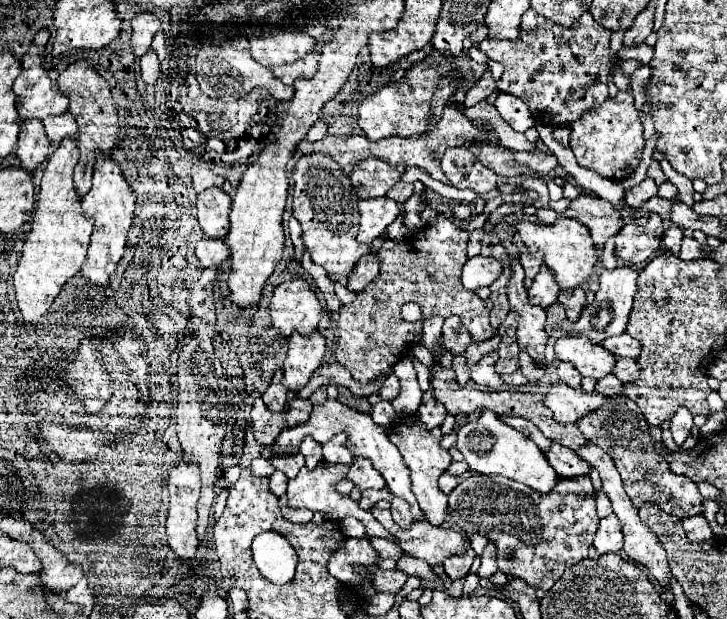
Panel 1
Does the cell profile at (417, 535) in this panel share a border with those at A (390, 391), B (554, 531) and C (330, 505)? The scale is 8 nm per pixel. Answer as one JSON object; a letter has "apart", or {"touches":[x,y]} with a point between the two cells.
{"A":"apart","B":{"touches":[460,530]},"C":{"touches":[381,524]}}

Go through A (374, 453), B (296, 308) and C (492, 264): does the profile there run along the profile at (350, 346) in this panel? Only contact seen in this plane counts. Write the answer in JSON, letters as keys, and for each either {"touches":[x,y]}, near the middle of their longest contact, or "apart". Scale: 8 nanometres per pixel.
{"A":"apart","B":"apart","C":{"touches":[461,280]}}

